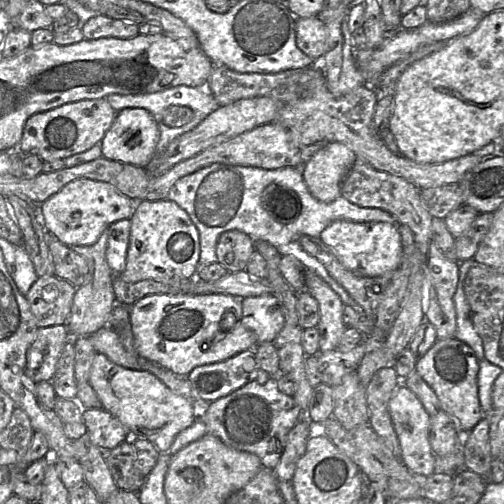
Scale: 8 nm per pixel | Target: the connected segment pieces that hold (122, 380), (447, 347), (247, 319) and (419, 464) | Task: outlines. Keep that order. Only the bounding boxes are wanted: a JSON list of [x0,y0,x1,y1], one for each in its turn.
[[89,353,197,453],[416,338,485,439],[241,293,284,343],[388,384,436,476]]

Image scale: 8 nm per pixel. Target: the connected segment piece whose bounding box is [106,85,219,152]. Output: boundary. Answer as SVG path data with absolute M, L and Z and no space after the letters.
M178 85L154 93L133 95L111 94L106 98L117 112L125 108L144 108L153 116L160 131L157 152L163 151L179 135L195 128L219 107L213 95L206 88L187 85Z

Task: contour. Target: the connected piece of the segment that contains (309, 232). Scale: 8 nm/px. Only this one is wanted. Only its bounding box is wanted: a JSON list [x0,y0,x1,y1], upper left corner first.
[168,163,399,314]

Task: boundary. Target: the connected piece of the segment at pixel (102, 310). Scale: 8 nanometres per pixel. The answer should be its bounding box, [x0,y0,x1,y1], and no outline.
[66,228,117,338]

